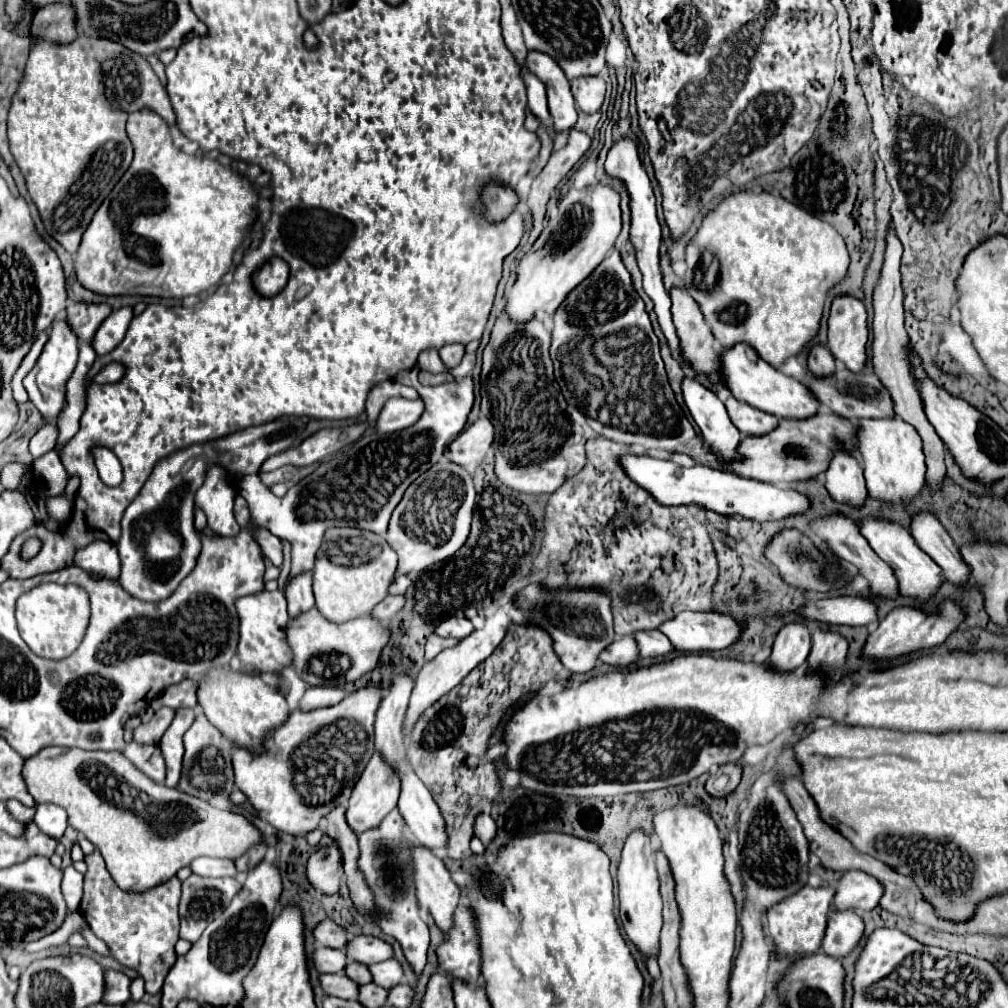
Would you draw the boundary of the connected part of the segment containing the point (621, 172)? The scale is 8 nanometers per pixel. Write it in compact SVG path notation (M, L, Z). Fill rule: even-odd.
M616 139L616 145L608 151L608 159L606 159L606 175L620 179L628 191L630 197L630 211L632 211L632 227L630 227L630 241L636 249L636 259L638 259L638 267L644 275L644 291L648 293L648 297L654 301L654 313L658 317L658 323L668 339L668 345L672 349L674 359L680 361L686 377L694 377L692 367L680 357L680 349L678 349L678 335L674 331L672 325L672 317L670 317L670 295L662 285L662 273L660 273L660 263L658 263L658 249L660 249L660 223L656 217L656 205L654 205L654 193L652 193L652 185L650 179L640 163L640 157L636 153L636 145L630 139Z

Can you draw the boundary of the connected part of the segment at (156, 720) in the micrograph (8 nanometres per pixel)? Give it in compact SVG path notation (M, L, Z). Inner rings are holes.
M164 707L160 711L156 711L156 715L148 723L142 723L134 731L134 741L140 743L140 745L158 745L160 743L160 737L168 729L172 717L174 717L174 709Z

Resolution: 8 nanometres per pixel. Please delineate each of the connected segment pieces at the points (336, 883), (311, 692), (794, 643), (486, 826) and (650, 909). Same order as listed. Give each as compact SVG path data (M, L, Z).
M330 843L318 849L318 853L314 853L308 859L308 879L312 883L314 889L318 889L320 893L336 893L340 889L340 881L344 875L344 863L342 863L342 855L340 849Z
M310 687L300 701L300 709L310 711L316 707L330 707L340 703L346 695L348 691L344 691L342 687Z
M804 623L784 625L774 641L768 667L780 673L792 673L806 663L810 653L810 631Z
M488 813L480 815L480 821L476 823L476 837L480 837L484 845L490 845L492 839L496 837L496 823Z
M632 831L624 843L622 859L618 865L618 897L620 897L620 921L628 939L650 959L660 953L660 929L662 929L662 899L658 891L658 873L652 841L644 831Z

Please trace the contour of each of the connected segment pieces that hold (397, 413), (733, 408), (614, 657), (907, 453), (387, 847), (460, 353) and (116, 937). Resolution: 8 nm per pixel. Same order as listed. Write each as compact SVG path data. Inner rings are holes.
M402 397L388 399L388 403L382 407L380 417L376 421L376 431L378 433L402 431L406 427L412 427L422 413L424 413L422 399L416 399L416 401L402 399Z
M728 397L724 405L728 409L732 423L740 429L740 433L744 437L768 435L768 431L774 431L778 427L778 419L774 415L768 415L768 413L764 413L744 401Z
M618 637L610 647L606 647L604 655L600 657L602 663L612 667L628 667L640 659L640 651L636 647L634 637Z
M862 419L858 421L860 431L860 459L864 463L866 489L872 499L886 501L892 505L912 503L926 483L926 463L922 453L922 443L914 427L896 419Z
M398 807L392 809L378 827L366 829L358 835L360 857L358 857L358 871L364 875L366 885L374 895L374 921L386 933L398 939L404 949L404 955L416 975L422 973L426 965L426 949L430 943L428 925L420 919L418 913L418 899L416 899L416 883L414 883L414 861L412 861L412 847L414 841L404 835L404 817L400 815Z
M454 343L454 345L448 345L448 347L440 349L440 359L444 361L444 365L448 369L454 369L462 361L462 357L464 357L464 345Z
M98 851L84 857L84 861L88 865L88 871L84 875L84 895L80 903L82 917L86 919L94 935L108 945L112 957L120 965L138 971L138 975L146 981L146 993L150 995L160 993L166 973L178 959L174 949L180 931L178 877L172 877L164 885L154 887L154 891L134 895L128 891L120 891L120 887L116 887Z

